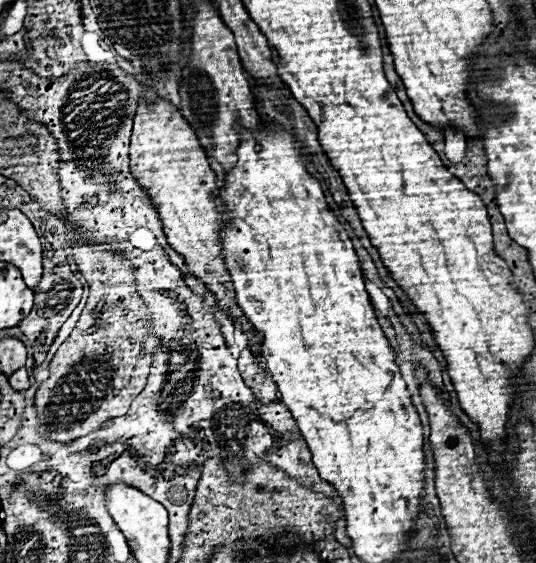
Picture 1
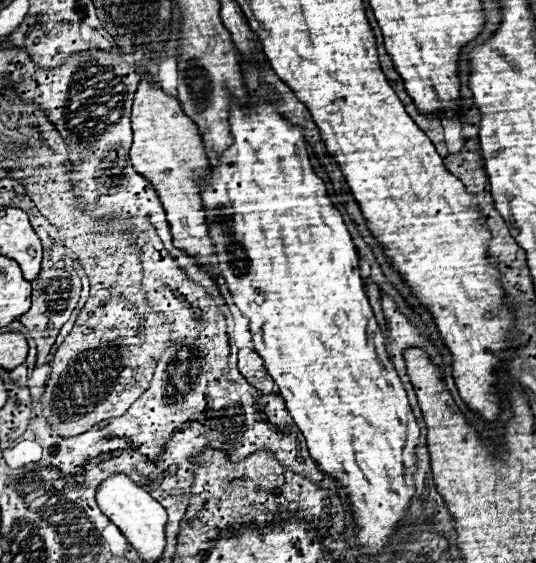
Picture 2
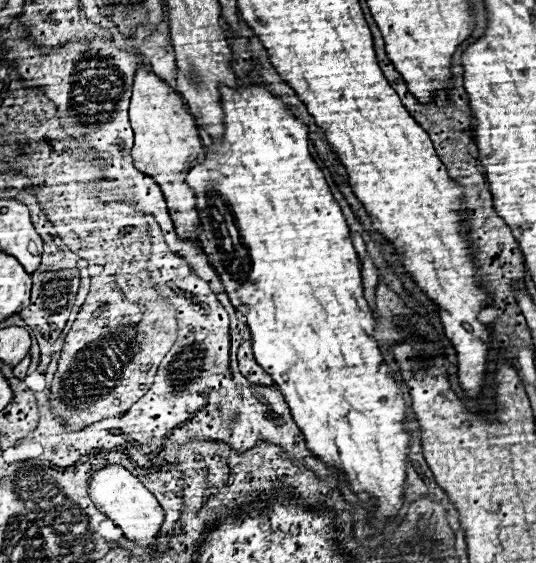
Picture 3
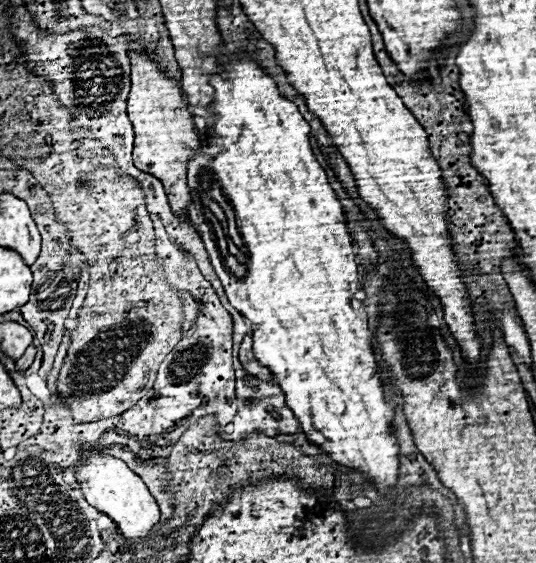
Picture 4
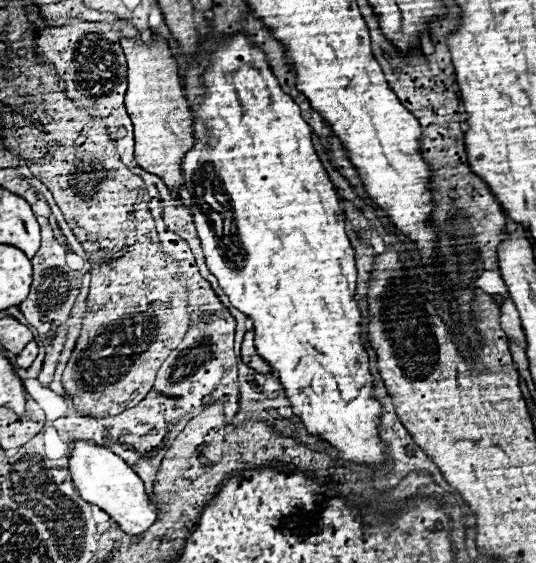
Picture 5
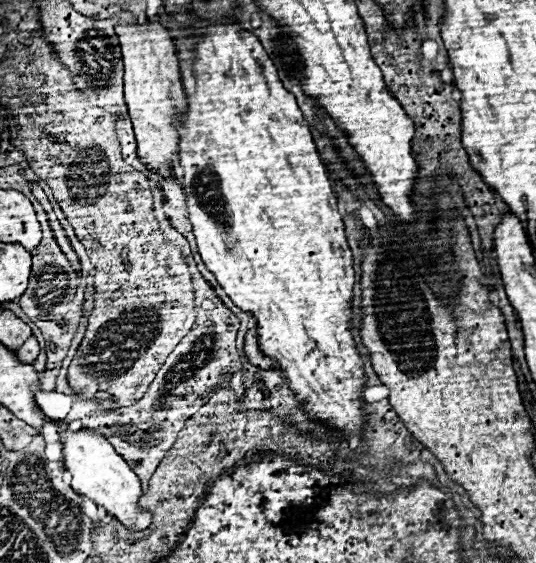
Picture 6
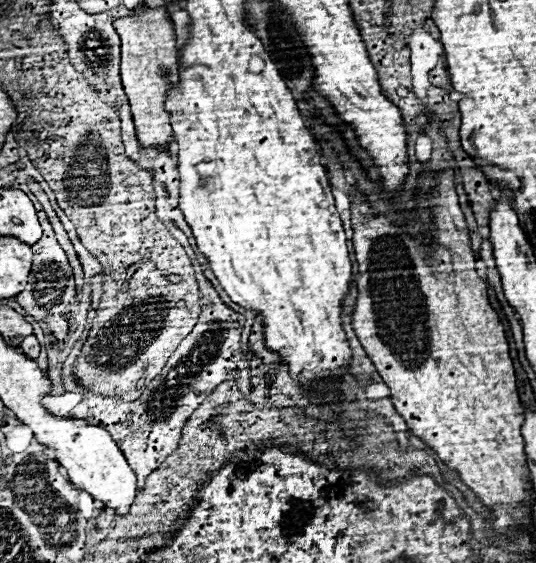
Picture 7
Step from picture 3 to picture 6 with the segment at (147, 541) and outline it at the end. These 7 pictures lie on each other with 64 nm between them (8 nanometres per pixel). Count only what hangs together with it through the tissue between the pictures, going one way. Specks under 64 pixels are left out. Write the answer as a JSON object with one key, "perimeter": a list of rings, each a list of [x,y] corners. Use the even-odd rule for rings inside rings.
{"perimeter":[[[58,426],[58,432],[64,442],[64,466],[72,474],[72,488],[78,494],[88,496],[94,504],[102,506],[128,530],[136,532],[148,528],[148,524],[152,522],[152,514],[138,506],[138,500],[142,496],[140,478],[132,472],[132,468],[124,462],[124,458],[116,454],[112,444],[104,436],[94,434],[92,430],[72,432],[66,426]]]}

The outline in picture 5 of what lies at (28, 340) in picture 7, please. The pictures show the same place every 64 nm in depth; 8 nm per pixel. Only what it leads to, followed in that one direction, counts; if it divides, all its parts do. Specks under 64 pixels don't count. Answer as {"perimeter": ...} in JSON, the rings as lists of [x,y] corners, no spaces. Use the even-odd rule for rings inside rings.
{"perimeter":[[[32,340],[32,342],[16,356],[16,368],[28,368],[28,366],[34,362],[36,354],[38,354],[38,346],[36,346],[36,342]]]}

